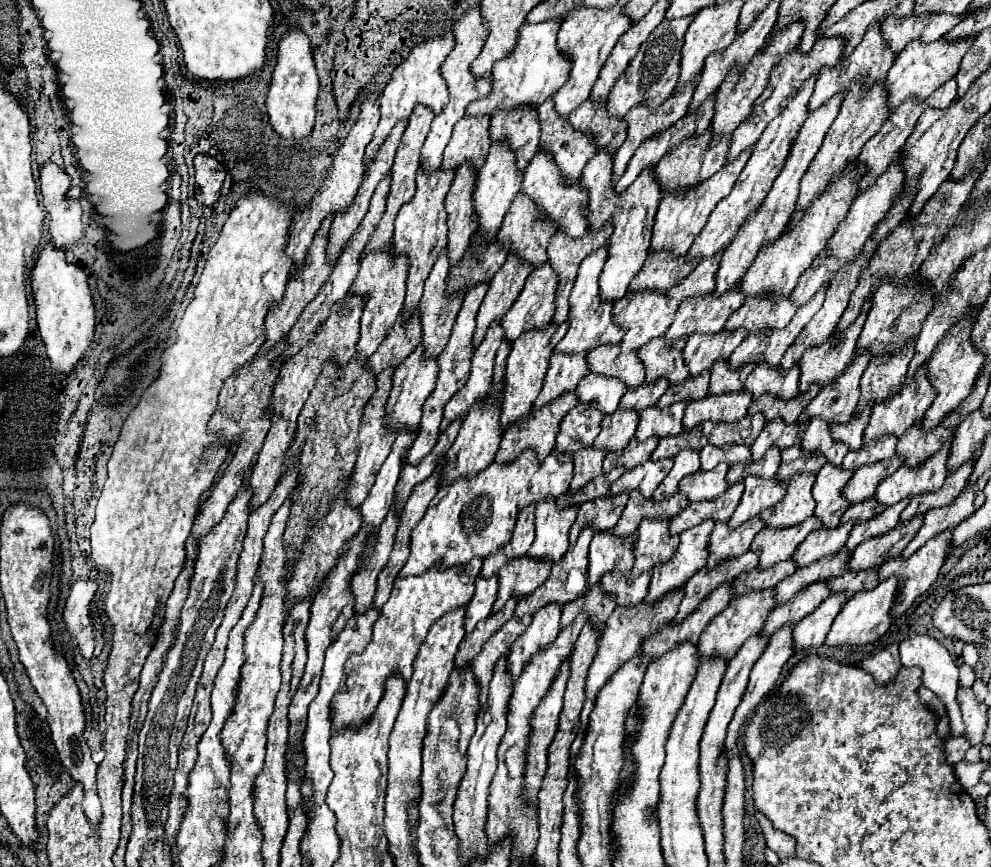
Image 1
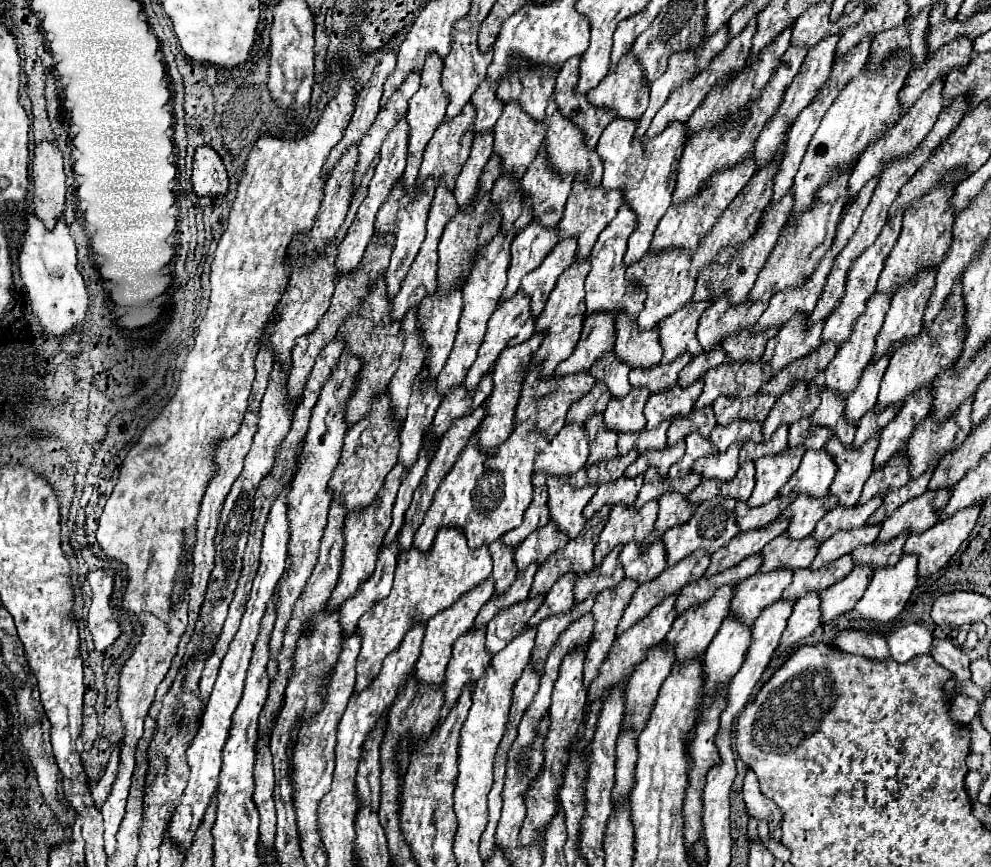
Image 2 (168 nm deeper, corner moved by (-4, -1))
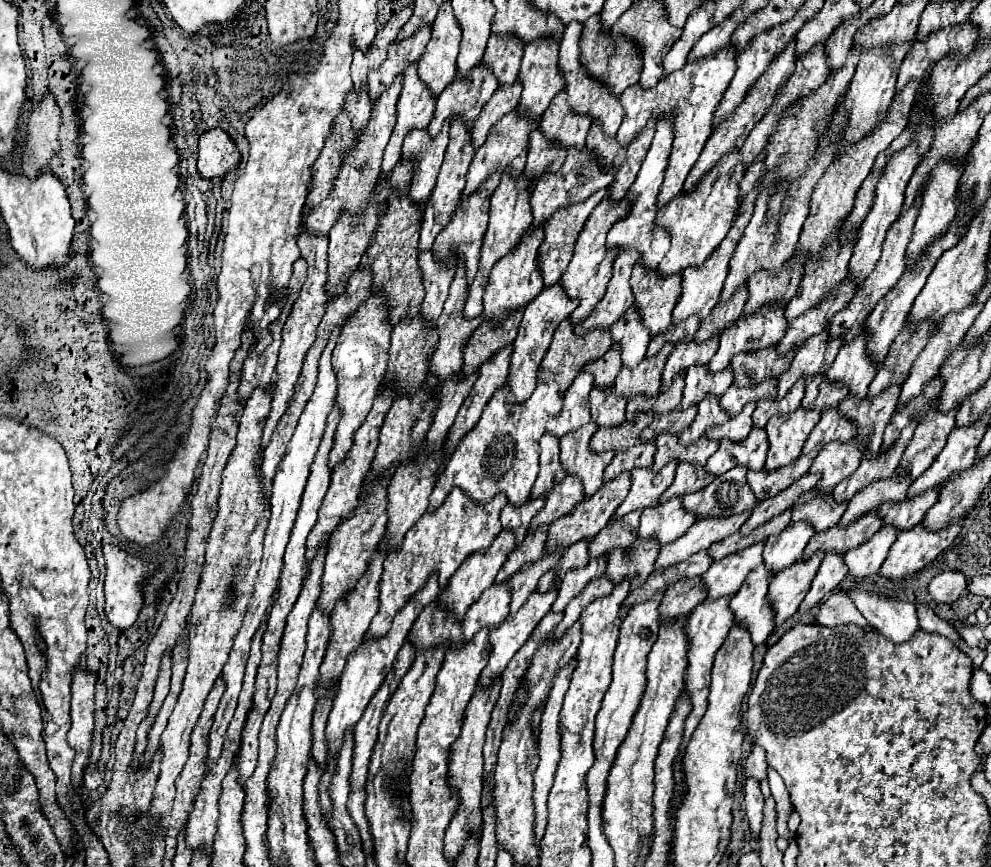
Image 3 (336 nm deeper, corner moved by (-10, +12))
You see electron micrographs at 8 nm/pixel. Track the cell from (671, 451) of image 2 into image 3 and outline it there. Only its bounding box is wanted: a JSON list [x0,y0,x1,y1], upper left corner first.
[640,408,696,442]

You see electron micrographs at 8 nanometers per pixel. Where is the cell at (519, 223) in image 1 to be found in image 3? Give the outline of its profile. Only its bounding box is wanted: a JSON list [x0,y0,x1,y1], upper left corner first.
[540,90,592,148]

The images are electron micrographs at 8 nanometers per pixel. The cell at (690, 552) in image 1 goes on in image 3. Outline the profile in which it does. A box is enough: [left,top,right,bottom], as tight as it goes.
[682,466,758,518]

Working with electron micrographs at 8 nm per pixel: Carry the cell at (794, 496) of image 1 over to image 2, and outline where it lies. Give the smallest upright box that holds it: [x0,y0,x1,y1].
[794,451,836,497]

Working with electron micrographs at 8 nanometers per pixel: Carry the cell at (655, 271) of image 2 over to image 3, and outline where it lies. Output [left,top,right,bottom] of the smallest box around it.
[658,152,746,276]

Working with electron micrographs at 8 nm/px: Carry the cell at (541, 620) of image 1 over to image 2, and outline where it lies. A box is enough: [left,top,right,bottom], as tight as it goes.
[528,575,574,627]

